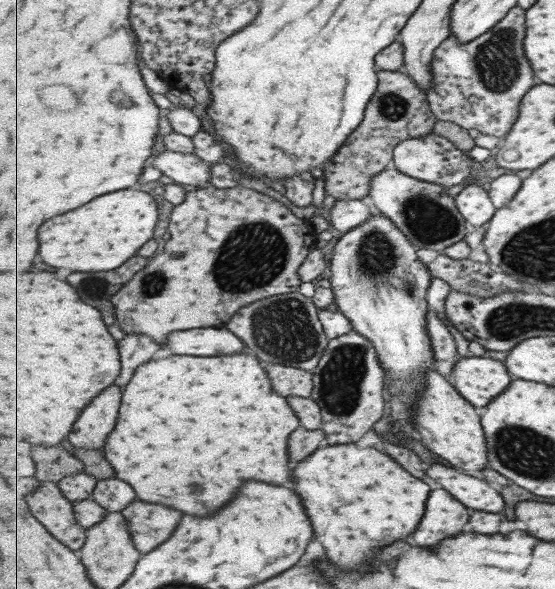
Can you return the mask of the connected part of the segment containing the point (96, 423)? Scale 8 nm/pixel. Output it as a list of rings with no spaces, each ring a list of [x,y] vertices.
[[[118,386],[110,388],[100,396],[86,412],[80,416],[80,422],[74,426],[74,434],[70,432],[69,442],[75,448],[90,448],[101,450],[106,446],[108,434],[116,428],[118,414],[122,406],[122,392]]]

